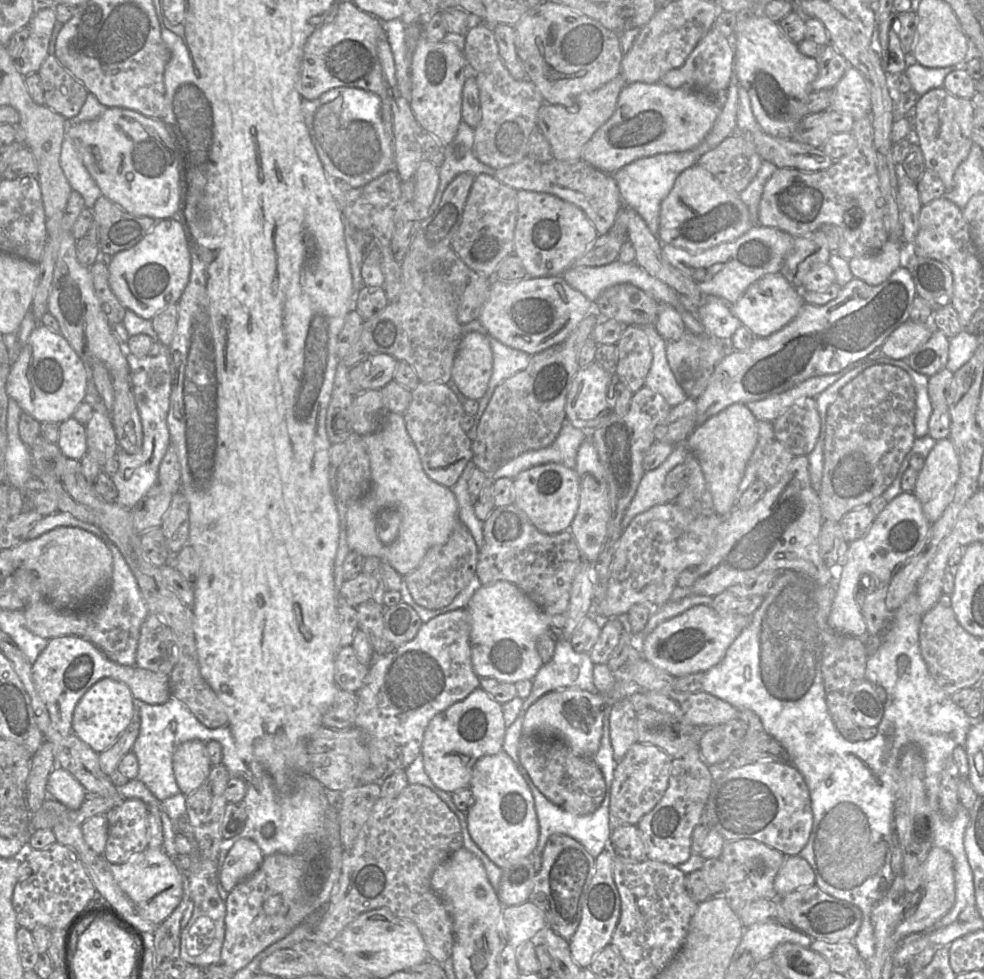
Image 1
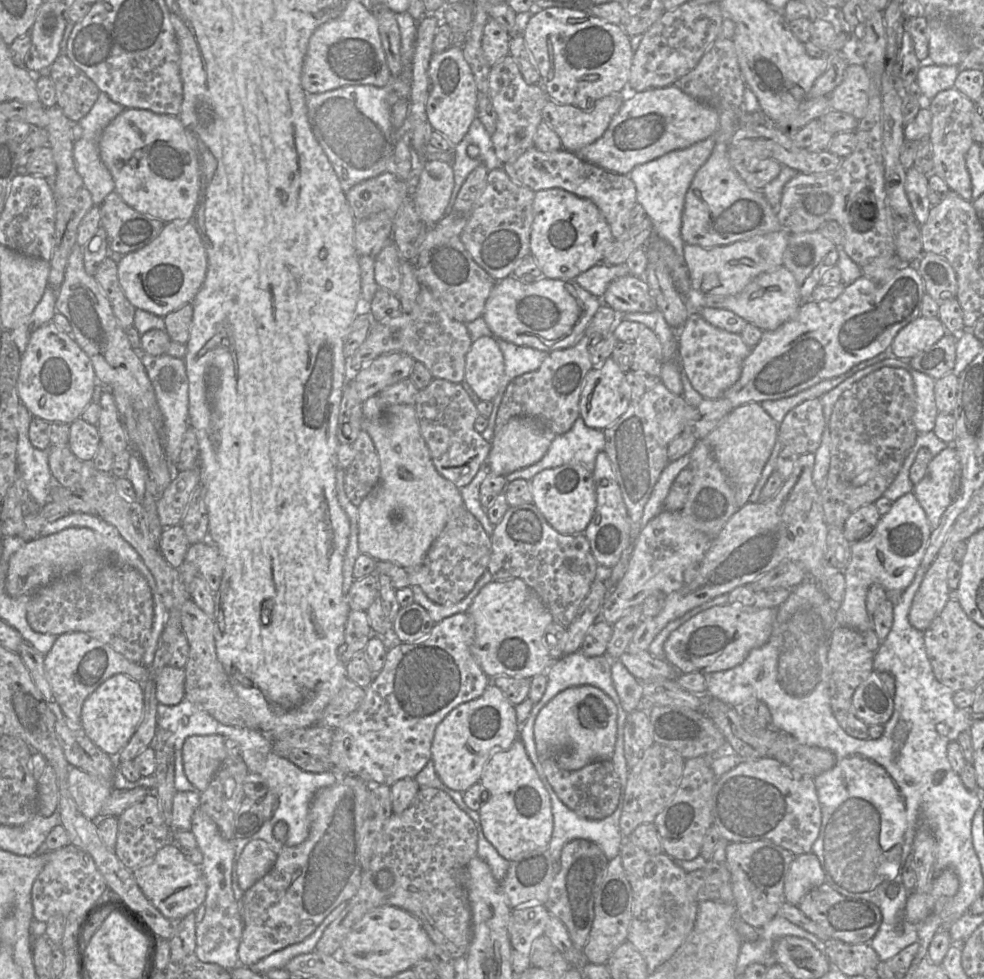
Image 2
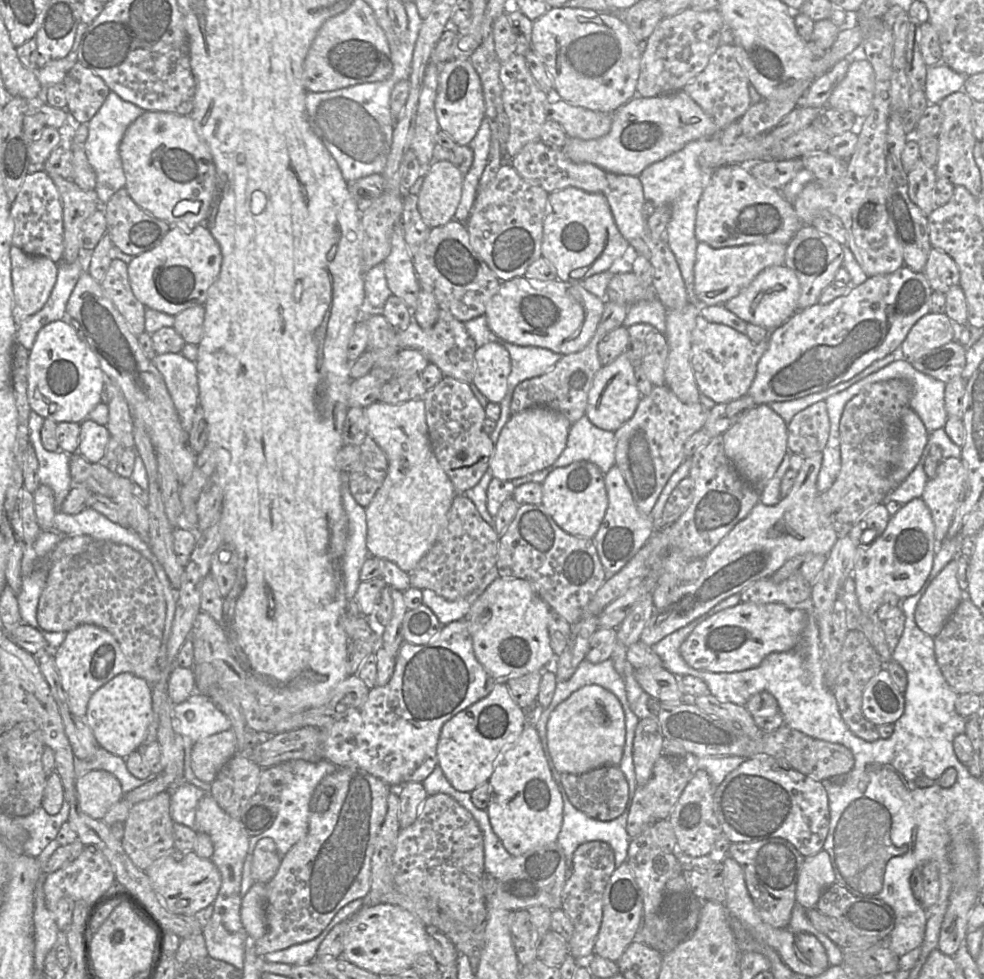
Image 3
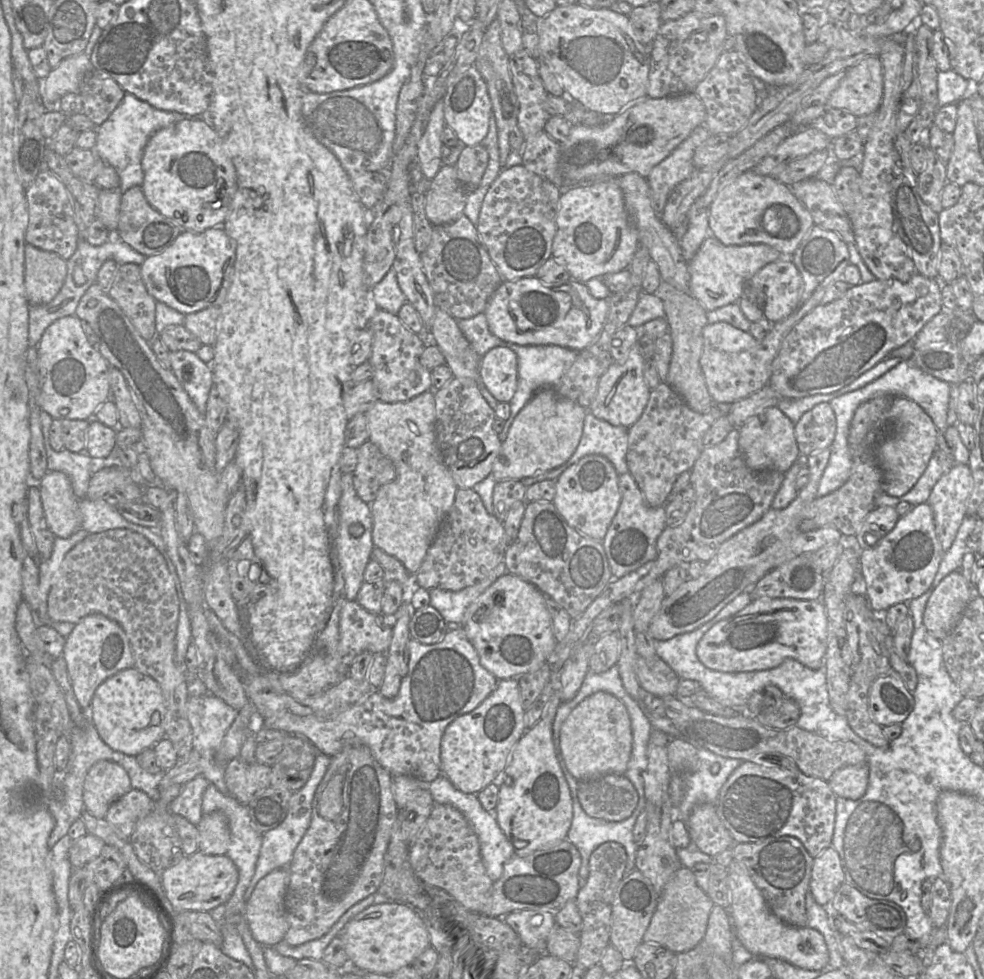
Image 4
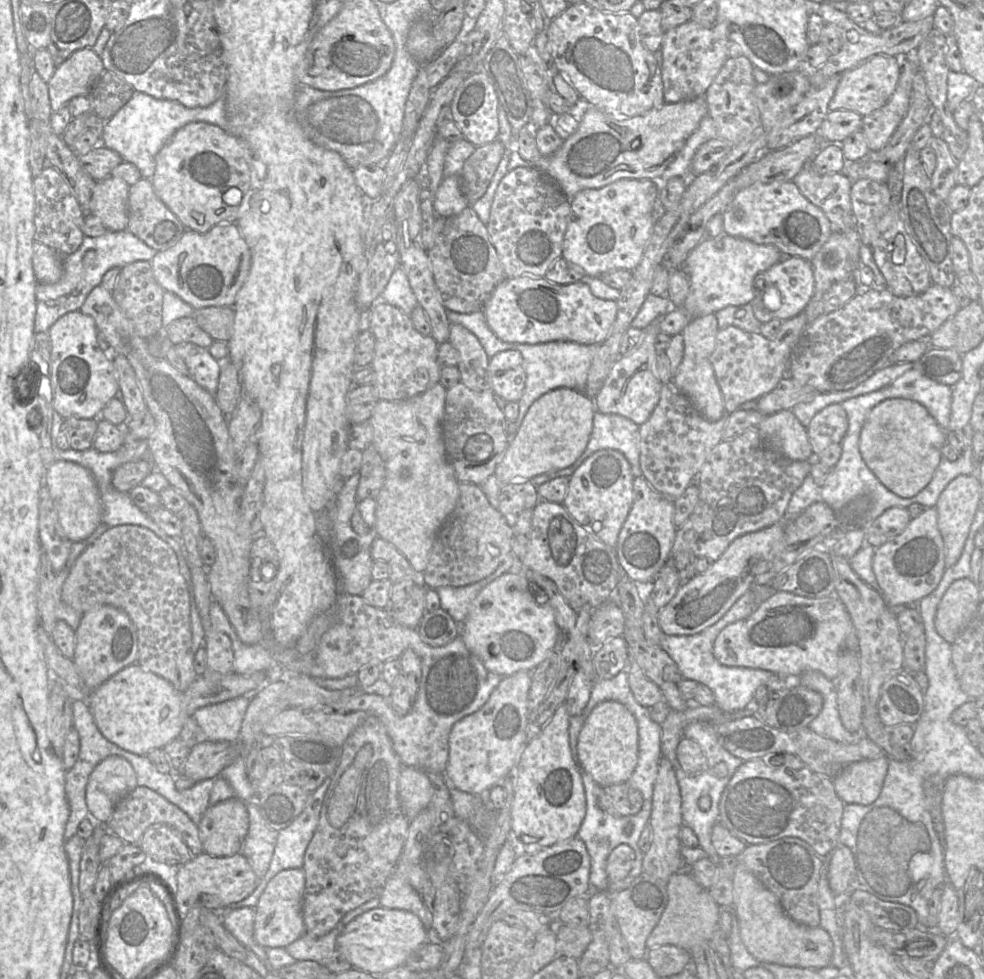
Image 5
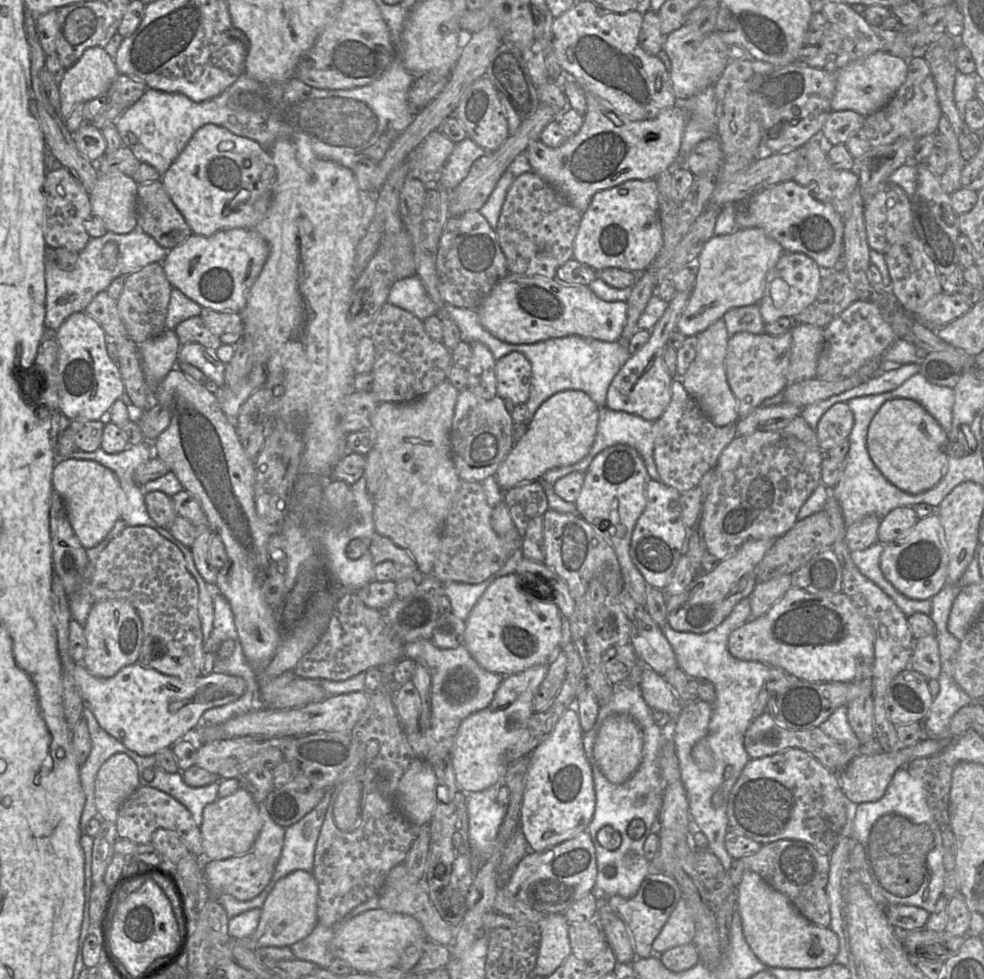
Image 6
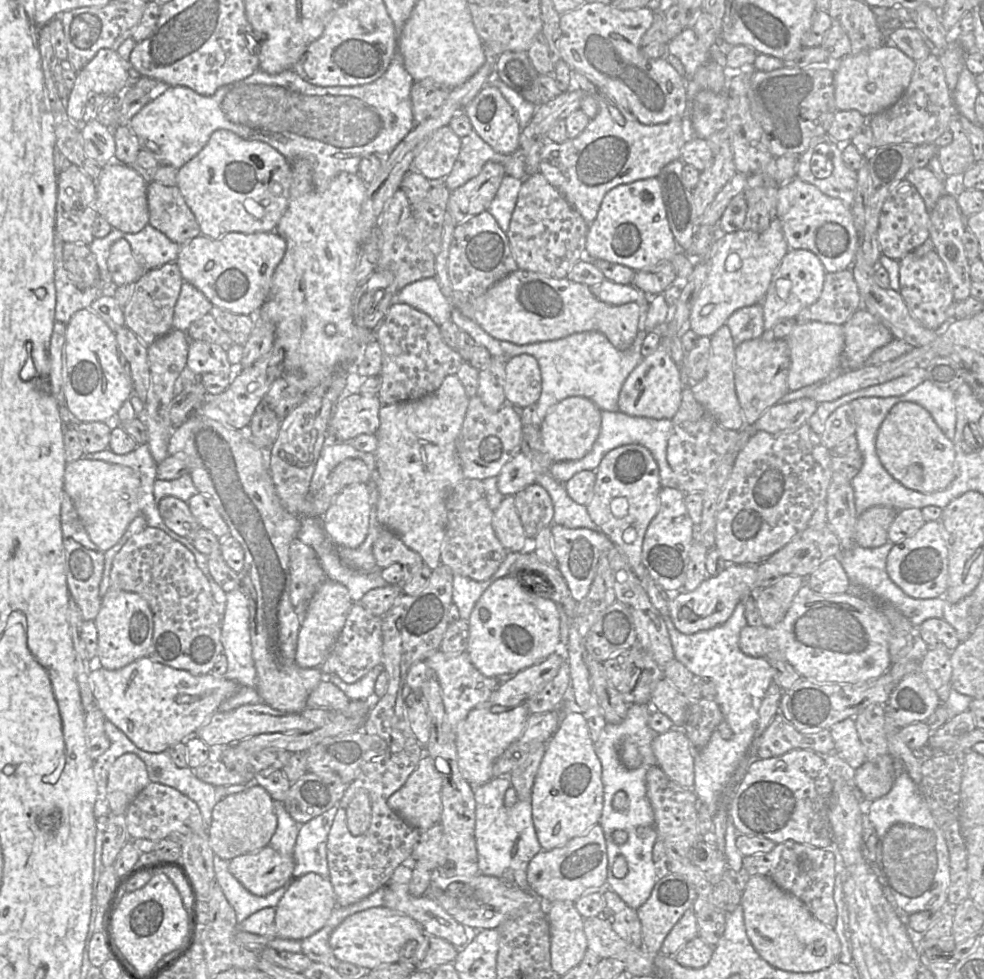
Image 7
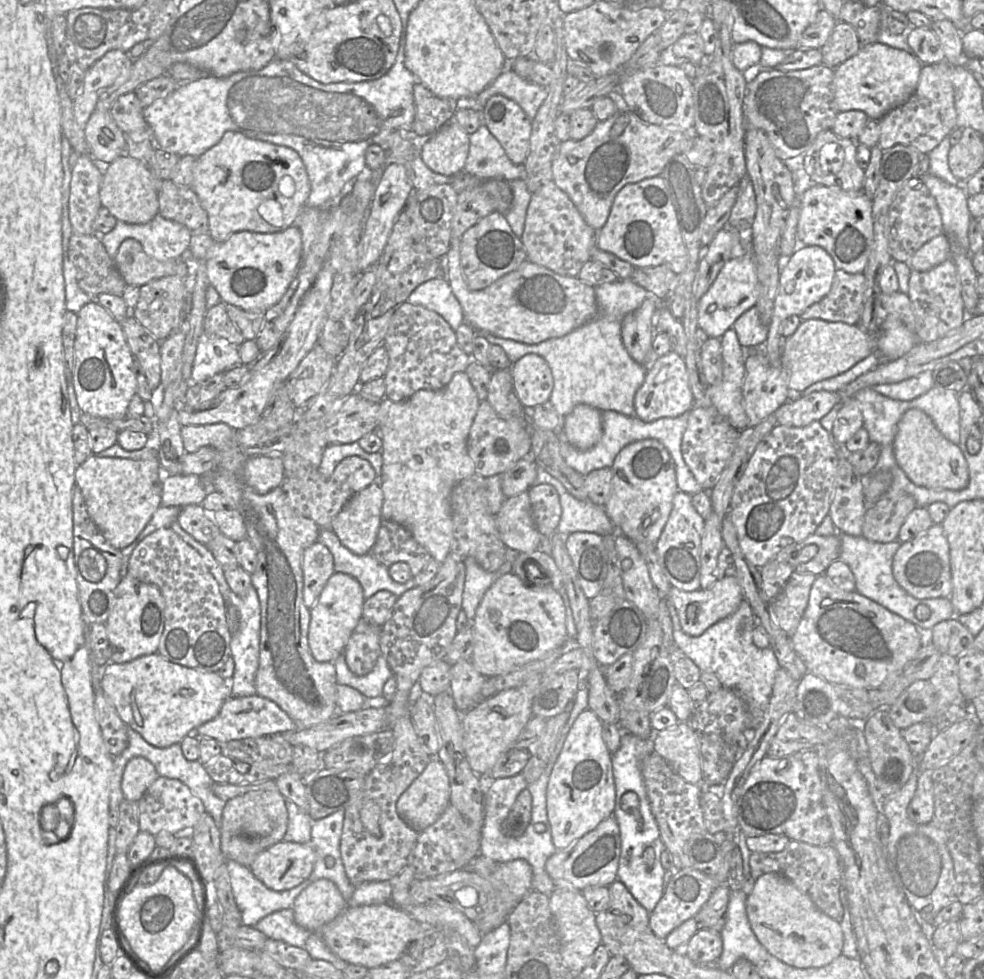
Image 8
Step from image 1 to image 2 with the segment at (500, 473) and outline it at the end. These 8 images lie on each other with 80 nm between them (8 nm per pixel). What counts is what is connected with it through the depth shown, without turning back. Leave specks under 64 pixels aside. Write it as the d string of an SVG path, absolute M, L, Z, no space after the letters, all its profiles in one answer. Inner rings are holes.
M580 417L571 429L556 436L547 453L537 463L517 470L507 475L506 481L522 479L530 481L545 469L555 468L566 464L577 464L592 472L596 458L605 448L603 431L589 428Z

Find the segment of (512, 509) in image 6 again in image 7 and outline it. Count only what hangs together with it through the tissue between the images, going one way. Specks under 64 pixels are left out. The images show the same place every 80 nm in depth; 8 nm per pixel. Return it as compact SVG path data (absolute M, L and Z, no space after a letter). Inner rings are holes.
M534 483L516 493L513 498L528 538L534 539L542 529L551 527L554 508L544 488Z

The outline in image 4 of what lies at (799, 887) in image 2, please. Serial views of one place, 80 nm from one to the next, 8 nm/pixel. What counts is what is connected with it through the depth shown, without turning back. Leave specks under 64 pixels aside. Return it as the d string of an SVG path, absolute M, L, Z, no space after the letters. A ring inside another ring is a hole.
M829 847L814 858L809 892L819 905L830 907L830 901L843 883L840 856L834 848Z

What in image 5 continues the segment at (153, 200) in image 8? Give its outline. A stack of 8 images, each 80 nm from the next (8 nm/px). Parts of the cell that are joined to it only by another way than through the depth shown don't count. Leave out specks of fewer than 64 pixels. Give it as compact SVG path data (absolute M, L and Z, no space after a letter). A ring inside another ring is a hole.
M111 175L96 181L90 213L99 218L108 231L127 230L129 188L123 179Z

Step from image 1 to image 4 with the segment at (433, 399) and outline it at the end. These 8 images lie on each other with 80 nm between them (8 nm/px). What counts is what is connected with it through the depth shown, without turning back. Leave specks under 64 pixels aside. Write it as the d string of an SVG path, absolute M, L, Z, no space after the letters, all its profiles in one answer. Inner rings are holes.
M453 377L450 382L438 390L435 397L435 436L439 452L449 469L458 489L472 489L477 483L492 473L494 462L500 452L502 441L494 428L496 419L494 409L486 402L470 378Z

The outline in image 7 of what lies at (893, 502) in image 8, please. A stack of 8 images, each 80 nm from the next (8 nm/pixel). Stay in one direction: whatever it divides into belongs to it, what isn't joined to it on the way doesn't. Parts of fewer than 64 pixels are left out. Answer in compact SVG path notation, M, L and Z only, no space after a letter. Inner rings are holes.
M873 506L865 510L855 524L855 545L872 548L888 542L887 531L897 513L897 510L888 506Z

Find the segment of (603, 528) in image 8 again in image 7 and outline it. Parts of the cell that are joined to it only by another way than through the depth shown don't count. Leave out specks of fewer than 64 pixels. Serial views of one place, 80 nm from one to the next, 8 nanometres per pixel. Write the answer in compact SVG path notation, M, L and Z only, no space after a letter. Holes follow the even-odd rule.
M549 474L538 475L535 481L544 488L553 503L553 524L570 529L586 528L600 532L598 526L591 520L586 506L577 504L567 494L564 483L557 482Z

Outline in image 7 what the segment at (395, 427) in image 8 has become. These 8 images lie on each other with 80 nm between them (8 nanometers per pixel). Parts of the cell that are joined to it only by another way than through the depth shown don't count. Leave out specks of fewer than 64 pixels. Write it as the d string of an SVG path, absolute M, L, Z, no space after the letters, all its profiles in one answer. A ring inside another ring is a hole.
M456 374L445 377L441 386L431 394L428 394L420 399L406 402L398 402L395 404L383 405L379 411L379 427L376 432L378 439L377 449L374 453L377 468L377 488L378 488L378 501L375 507L376 519L381 527L386 528L395 533L403 543L414 552L418 553L424 565L432 571L441 565L441 549L446 534L447 526L447 512L446 502L451 491L465 479L461 463L456 452L456 440L461 431L463 421L467 412L470 397L465 392L465 389Z

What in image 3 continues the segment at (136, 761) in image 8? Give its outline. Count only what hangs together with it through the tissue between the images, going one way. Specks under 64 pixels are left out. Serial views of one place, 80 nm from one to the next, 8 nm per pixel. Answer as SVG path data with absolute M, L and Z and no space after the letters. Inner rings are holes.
M102 769L77 777L75 791L80 809L95 820L102 820L109 808L124 795L120 781Z

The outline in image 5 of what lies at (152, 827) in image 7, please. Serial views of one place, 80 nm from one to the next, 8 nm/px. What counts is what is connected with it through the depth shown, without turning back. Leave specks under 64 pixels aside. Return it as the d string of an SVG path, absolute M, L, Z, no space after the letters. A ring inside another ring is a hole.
M144 786L136 787L117 803L107 825L109 831L117 835L125 843L138 845L147 828L160 823L167 824L179 832L193 857L204 853L199 826L178 806Z

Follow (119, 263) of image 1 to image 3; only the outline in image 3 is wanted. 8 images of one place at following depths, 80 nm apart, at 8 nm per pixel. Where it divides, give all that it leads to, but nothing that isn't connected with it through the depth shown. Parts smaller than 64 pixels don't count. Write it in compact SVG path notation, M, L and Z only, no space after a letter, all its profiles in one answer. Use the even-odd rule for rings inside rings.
M172 225L157 247L133 257L128 263L128 276L131 289L140 302L175 316L189 307L204 304L221 264L220 246L207 226L182 228Z

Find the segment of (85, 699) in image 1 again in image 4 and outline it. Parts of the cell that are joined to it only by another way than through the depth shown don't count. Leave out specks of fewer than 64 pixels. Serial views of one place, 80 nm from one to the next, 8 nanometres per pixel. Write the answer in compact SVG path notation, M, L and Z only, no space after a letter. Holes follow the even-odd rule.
M135 667L105 680L94 692L88 716L101 739L113 750L136 757L165 738L166 705L159 683Z

